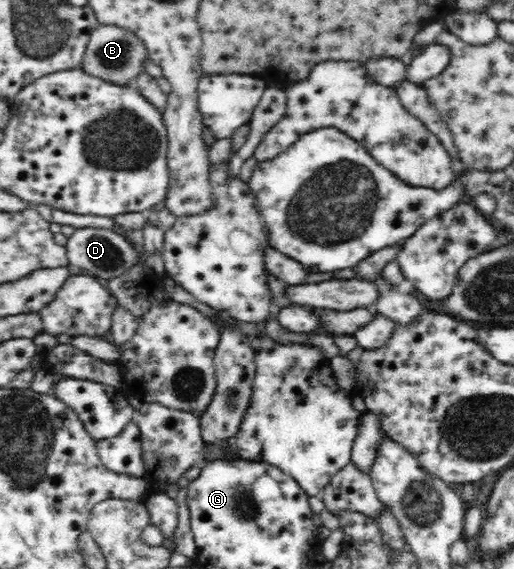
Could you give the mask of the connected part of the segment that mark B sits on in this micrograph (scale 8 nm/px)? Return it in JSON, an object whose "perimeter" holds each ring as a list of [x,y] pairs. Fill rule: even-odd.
{"perimeter":[[[98,24],[92,31],[80,67],[89,75],[104,79],[115,85],[130,85],[137,75],[145,74],[145,61],[149,61],[148,49],[141,38],[129,28]]]}

